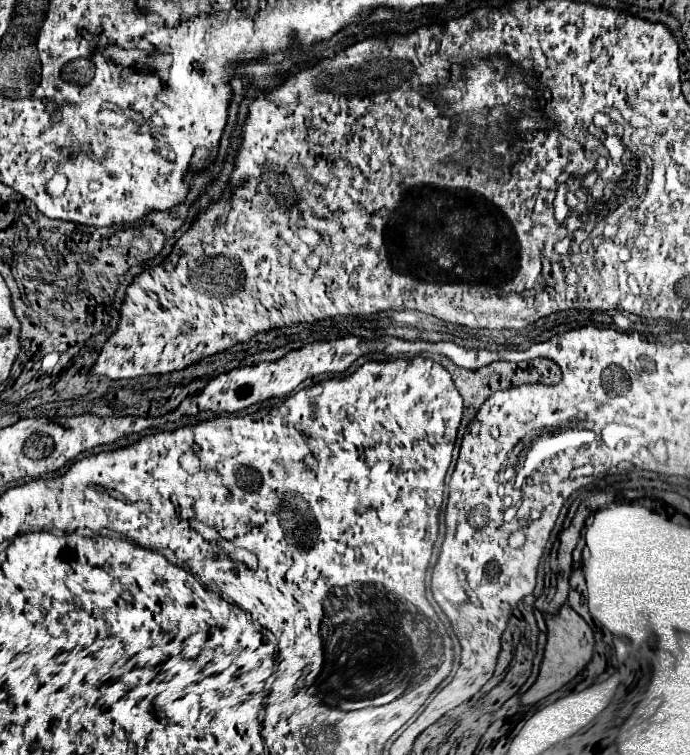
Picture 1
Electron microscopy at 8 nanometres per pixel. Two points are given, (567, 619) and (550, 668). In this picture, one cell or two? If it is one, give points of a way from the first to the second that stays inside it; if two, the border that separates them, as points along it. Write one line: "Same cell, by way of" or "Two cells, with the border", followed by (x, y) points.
Same cell, by way of (569, 644)

